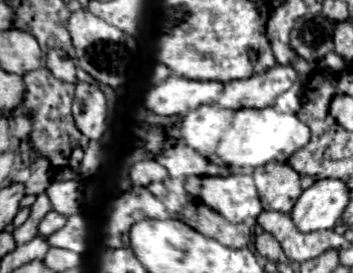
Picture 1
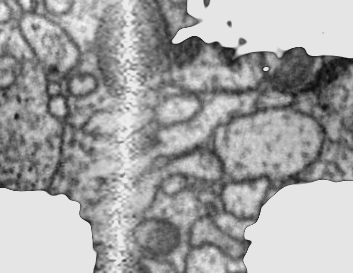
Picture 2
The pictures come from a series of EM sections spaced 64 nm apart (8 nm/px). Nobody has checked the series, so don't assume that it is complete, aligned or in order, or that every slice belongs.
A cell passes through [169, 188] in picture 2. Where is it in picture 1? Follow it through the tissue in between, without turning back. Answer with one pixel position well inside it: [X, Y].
[148, 171]

